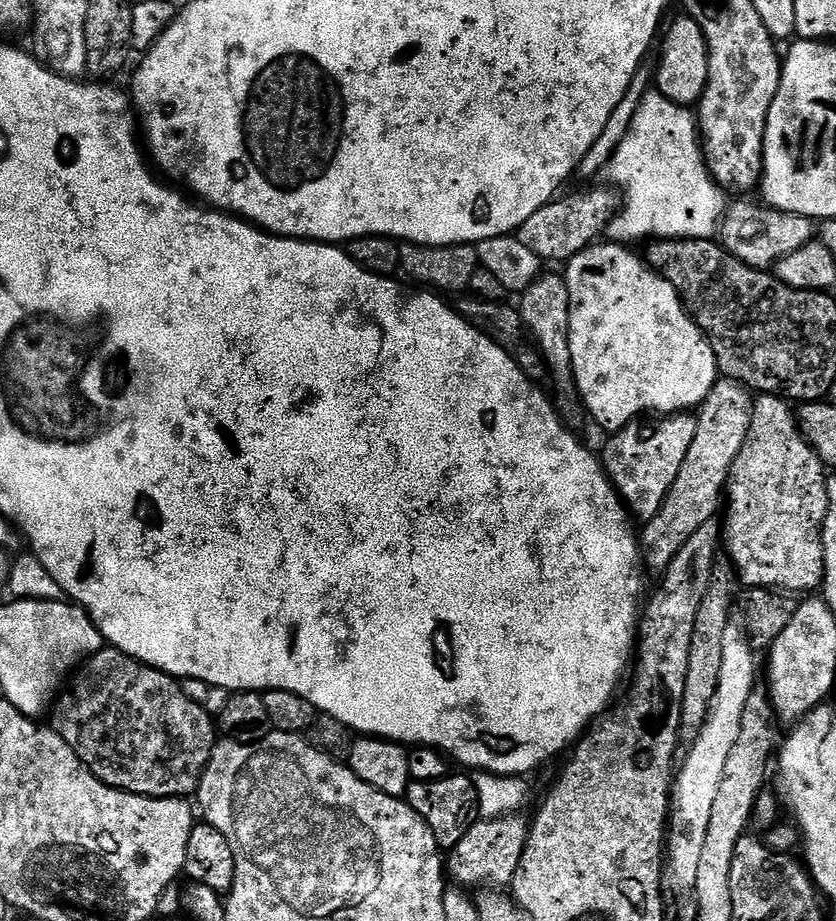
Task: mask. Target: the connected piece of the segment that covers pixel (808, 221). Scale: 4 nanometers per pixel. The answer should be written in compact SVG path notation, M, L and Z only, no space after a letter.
M740 198L737 204L736 201L729 203L718 236L724 248L734 254L734 258L746 262L752 268L772 270L782 258L794 254L794 250L802 250L802 246L817 239L818 224L811 216L797 212L779 212L763 203L751 204L748 198Z

